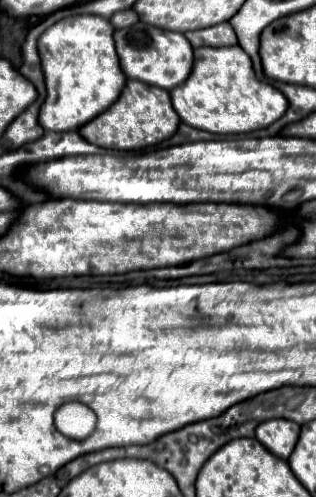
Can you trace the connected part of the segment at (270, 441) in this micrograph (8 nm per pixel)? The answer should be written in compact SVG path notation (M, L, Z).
M268 419L256 427L256 439L274 455L288 459L300 437L300 425L288 419Z

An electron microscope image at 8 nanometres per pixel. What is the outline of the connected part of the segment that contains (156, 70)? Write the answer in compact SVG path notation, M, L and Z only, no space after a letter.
M140 21L128 29L118 29L114 33L114 41L116 41L116 51L120 57L122 69L128 75L128 79L138 79L142 83L156 85L170 91L180 83L184 83L192 73L194 49L182 33L158 29Z

